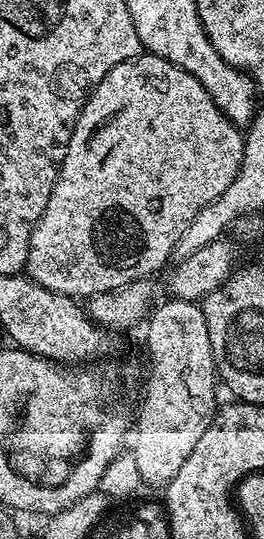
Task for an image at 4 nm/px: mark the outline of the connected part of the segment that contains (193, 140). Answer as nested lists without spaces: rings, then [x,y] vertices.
[[[143,53],[116,64],[94,86],[94,90],[86,98],[84,109],[76,121],[74,132],[68,141],[68,149],[58,165],[58,176],[54,182],[52,193],[48,197],[48,205],[42,216],[38,218],[38,222],[32,227],[30,248],[26,250],[25,274],[44,289],[55,291],[58,294],[66,294],[69,298],[77,301],[88,301],[94,295],[108,293],[112,289],[120,289],[137,279],[157,276],[157,271],[166,262],[168,262],[167,264],[171,262],[180,237],[184,237],[184,229],[188,229],[188,225],[192,225],[196,213],[200,213],[200,209],[204,209],[204,205],[216,201],[216,197],[220,197],[220,193],[224,193],[224,189],[228,189],[228,185],[232,185],[242,164],[243,142],[244,135],[239,124],[233,123],[214,104],[212,97],[208,97],[208,89],[204,89],[204,85],[200,85],[200,81],[196,77],[192,77],[192,73],[172,65],[172,61],[149,53]]]

